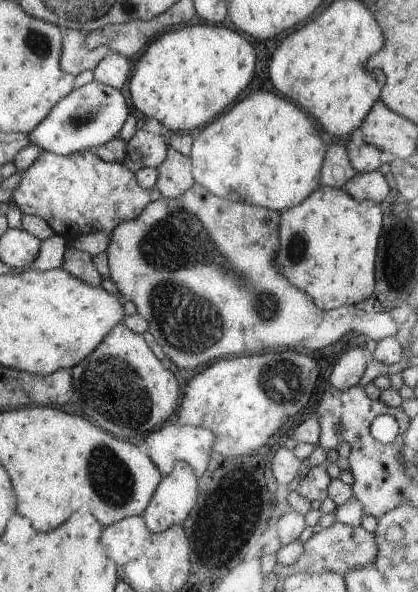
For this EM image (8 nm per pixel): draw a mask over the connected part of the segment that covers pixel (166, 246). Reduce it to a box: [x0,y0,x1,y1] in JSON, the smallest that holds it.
[106,183,398,369]

